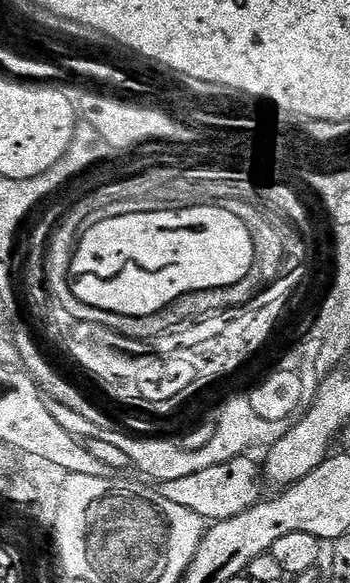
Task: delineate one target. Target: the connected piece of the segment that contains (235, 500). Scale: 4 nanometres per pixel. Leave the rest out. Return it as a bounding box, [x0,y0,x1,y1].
[157,456,261,523]

